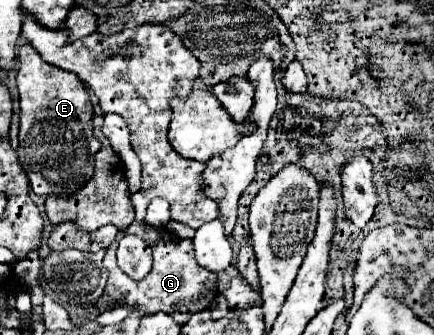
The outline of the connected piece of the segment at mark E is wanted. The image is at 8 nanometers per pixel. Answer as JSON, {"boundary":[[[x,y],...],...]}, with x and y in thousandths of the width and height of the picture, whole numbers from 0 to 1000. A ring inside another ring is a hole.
{"boundary":[[[51,131],[41,155],[37,251],[46,269],[46,436],[41,472],[69,537],[69,561],[92,585],[161,585],[189,561],[217,513],[217,466],[230,448],[230,424],[212,406],[212,304],[198,257],[171,215],[147,215],[106,191],[69,131]]]}

